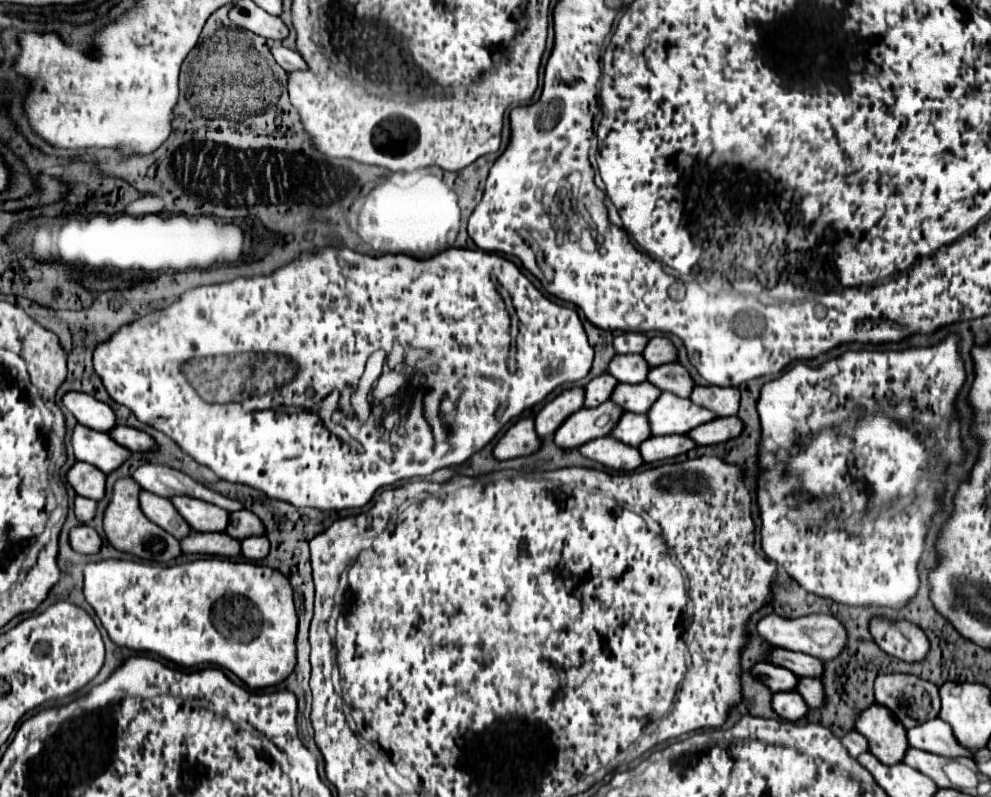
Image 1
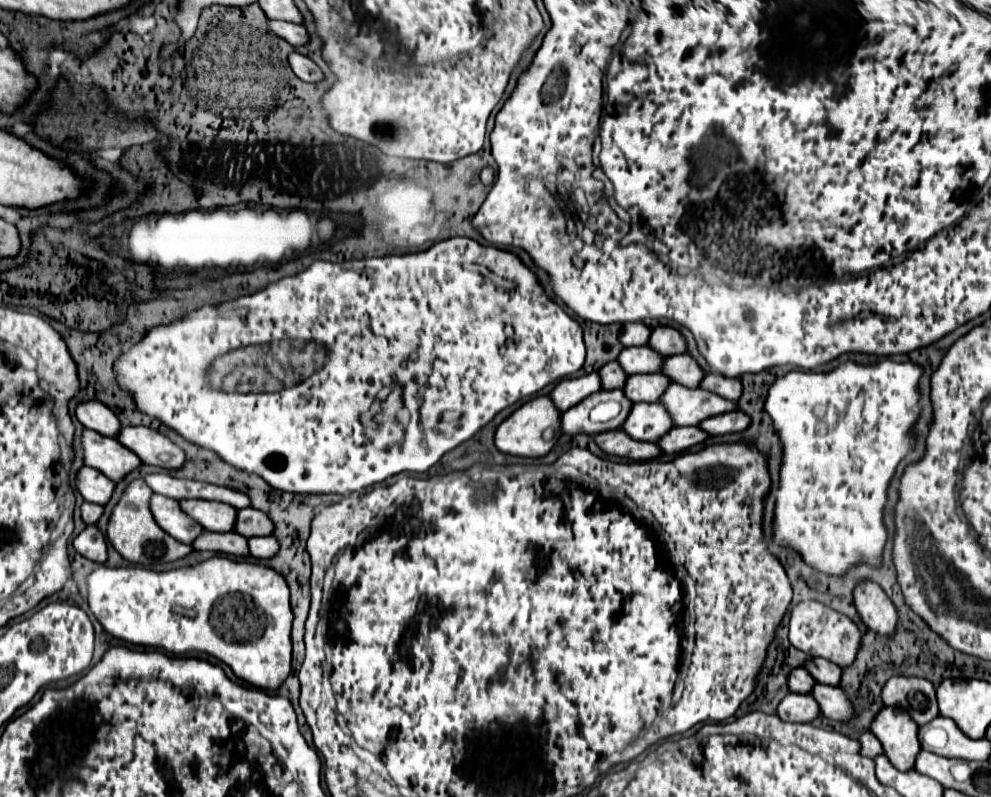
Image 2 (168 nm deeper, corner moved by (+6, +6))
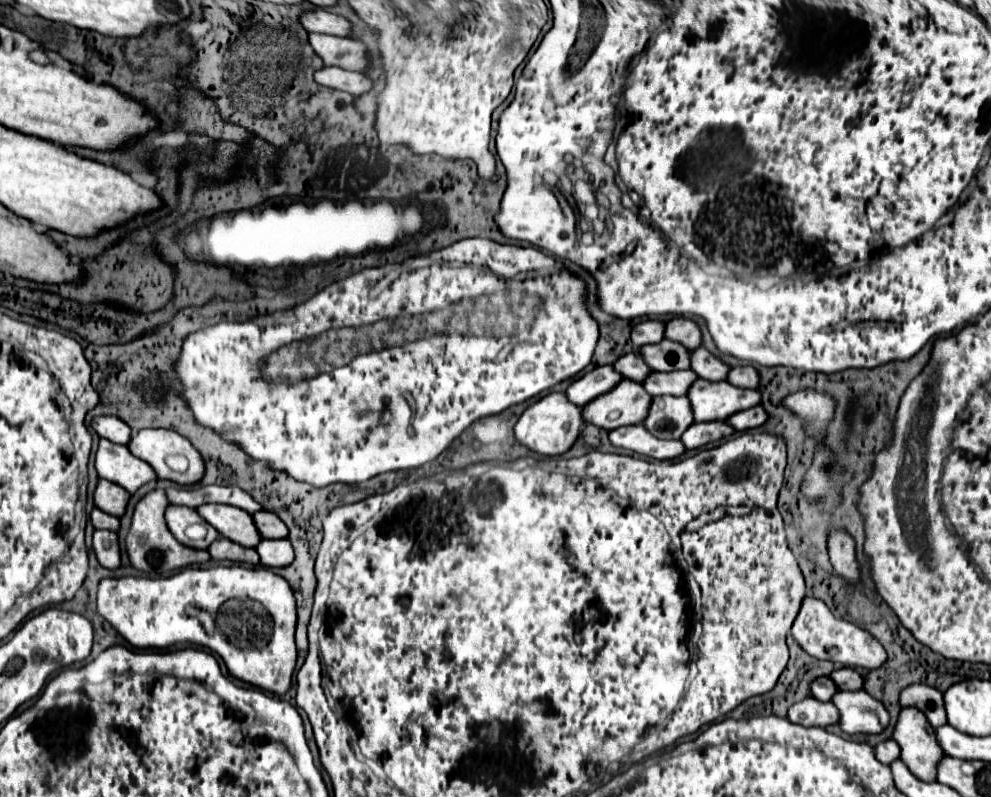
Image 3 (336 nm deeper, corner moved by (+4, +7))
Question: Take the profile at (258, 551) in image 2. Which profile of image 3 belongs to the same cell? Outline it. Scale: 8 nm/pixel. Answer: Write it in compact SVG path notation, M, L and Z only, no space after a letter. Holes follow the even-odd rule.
M287 538L261 540L255 550L261 558L261 564L267 568L281 568L281 566L289 566L293 562L293 548Z

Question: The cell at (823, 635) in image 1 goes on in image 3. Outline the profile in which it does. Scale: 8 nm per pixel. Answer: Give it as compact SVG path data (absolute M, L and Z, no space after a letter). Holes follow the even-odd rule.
M805 598L803 600L801 610L799 610L799 614L797 614L795 622L793 622L791 636L813 658L833 660L833 662L839 662L841 666L849 666L849 668L861 666L861 668L873 670L873 668L879 668L885 662L885 658L887 658L883 646L867 630L855 626L849 620L837 618L827 608L827 604L821 602L821 600L817 600L817 598Z

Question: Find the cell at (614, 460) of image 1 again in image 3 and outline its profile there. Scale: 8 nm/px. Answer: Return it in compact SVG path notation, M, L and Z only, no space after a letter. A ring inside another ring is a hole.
M643 424L615 428L609 432L609 440L613 446L637 452L647 458L657 458L657 460L671 460L685 452L679 440L659 440L651 436Z

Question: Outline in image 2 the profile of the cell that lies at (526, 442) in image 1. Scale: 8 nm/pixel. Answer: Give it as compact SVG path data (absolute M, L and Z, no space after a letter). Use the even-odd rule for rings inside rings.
M543 395L521 405L509 419L505 419L499 425L495 433L495 445L503 453L519 457L543 457L553 449L559 435L561 435L561 413L559 409L555 409L555 403L547 395ZM547 433L553 433L553 437L547 437Z

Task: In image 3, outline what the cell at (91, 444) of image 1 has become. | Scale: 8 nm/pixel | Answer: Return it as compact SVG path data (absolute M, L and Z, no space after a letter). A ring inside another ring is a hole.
M105 438L99 440L99 450L95 456L95 468L99 478L105 478L113 484L123 486L129 494L157 478L149 464L131 456L129 448L123 444L109 442Z

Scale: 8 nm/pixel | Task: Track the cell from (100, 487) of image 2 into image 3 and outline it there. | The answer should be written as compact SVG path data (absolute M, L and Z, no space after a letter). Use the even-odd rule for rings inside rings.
M99 478L97 488L93 492L93 502L99 510L113 516L121 516L125 512L127 500L129 500L129 492L125 488L119 488L113 482Z

